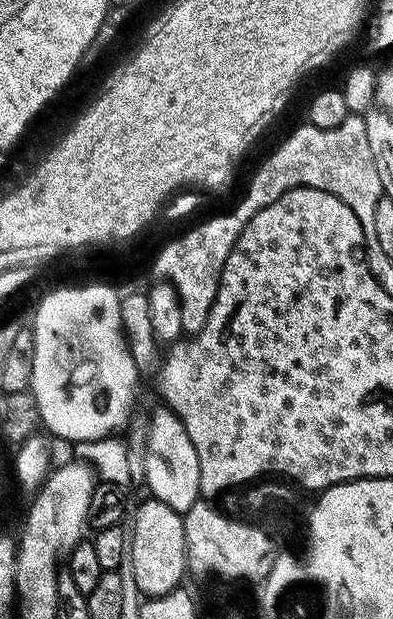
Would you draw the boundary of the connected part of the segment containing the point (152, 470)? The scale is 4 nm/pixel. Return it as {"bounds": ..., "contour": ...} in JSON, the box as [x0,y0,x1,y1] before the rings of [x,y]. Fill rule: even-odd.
{"bounds":[146,406,201,514],"contour":[[[161,406],[153,425],[148,425],[146,438],[146,480],[147,488],[152,495],[162,500],[167,506],[184,514],[201,496],[199,490],[199,454],[195,454],[195,446],[191,446],[191,438],[183,426],[183,422],[168,407]]]}

